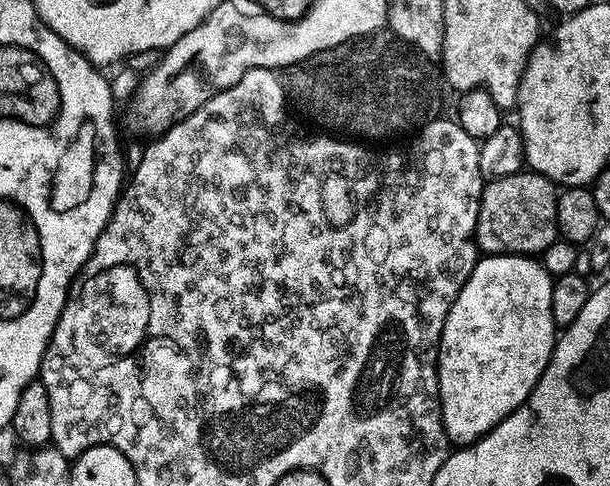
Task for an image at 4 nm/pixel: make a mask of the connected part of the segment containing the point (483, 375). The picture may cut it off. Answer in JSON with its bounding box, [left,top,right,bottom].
[437,255,559,444]

